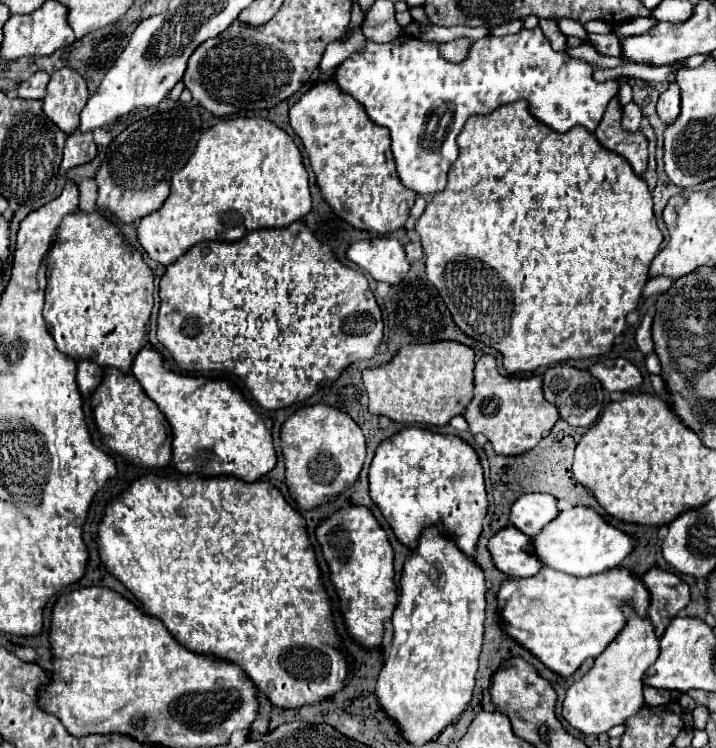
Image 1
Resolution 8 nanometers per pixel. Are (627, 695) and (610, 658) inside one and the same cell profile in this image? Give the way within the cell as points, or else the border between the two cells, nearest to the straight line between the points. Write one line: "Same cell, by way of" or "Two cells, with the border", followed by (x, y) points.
Same cell, by way of (612, 678)

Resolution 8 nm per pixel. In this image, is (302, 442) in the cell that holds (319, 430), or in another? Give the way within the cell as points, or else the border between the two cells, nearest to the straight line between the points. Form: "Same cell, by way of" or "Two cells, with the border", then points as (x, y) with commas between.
Same cell, by way of (298, 438)

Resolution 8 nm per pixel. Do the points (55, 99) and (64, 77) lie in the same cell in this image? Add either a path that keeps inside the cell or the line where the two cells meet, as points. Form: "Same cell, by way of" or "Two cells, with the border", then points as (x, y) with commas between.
Same cell, by way of (62, 99), (69, 93)

